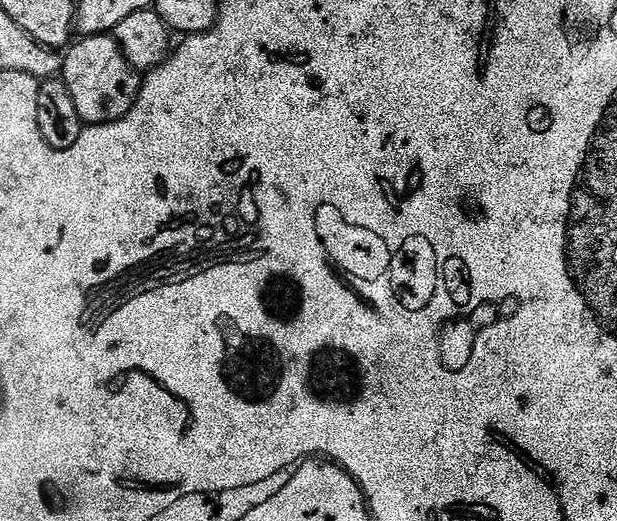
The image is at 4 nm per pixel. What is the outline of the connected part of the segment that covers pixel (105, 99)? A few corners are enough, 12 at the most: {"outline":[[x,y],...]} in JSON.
{"outline":[[80,36],[61,80],[84,126],[129,115],[139,70],[114,36]]}

